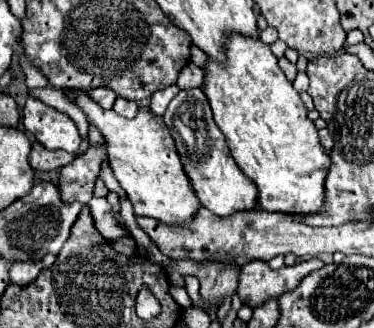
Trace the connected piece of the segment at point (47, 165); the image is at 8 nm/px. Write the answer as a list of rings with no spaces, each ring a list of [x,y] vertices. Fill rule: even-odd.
[[[36,141],[32,143],[32,151],[28,155],[30,167],[34,171],[54,171],[54,169],[62,169],[72,159],[74,159],[72,153],[66,153],[66,151],[48,151],[40,143],[36,143]]]

